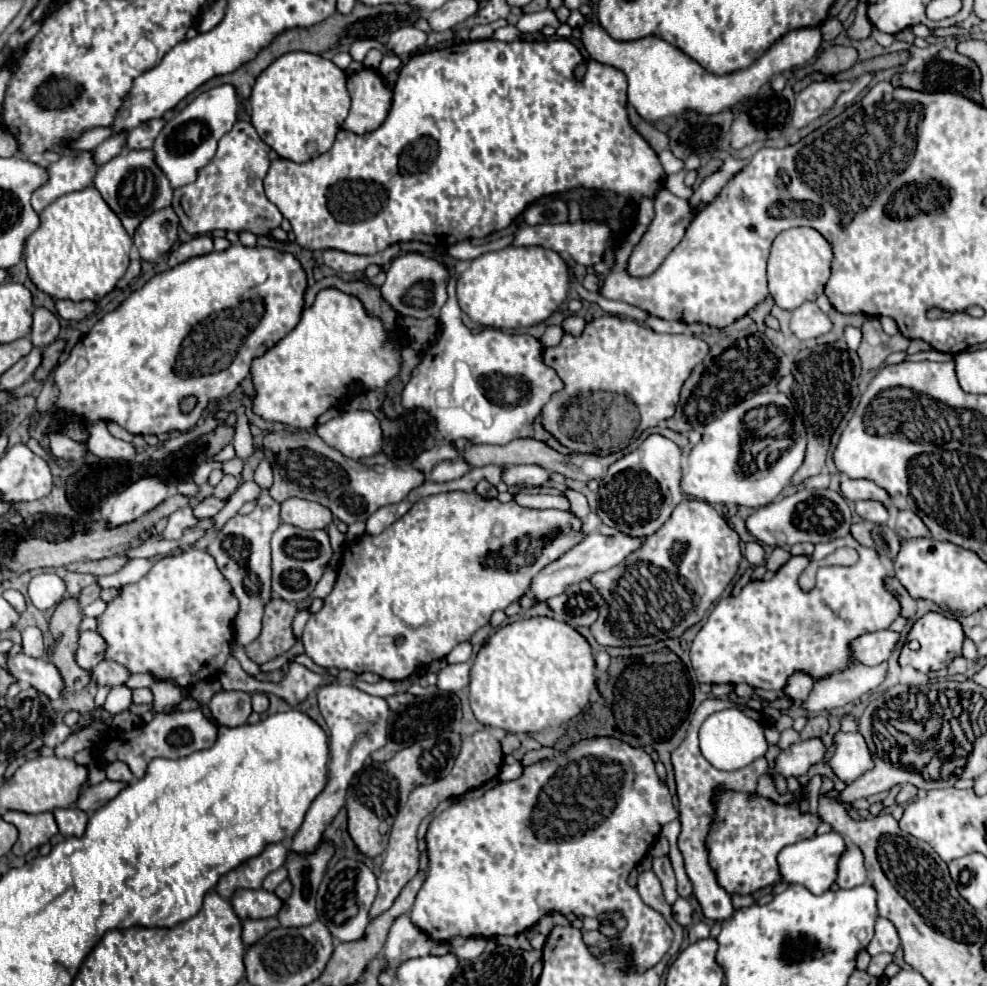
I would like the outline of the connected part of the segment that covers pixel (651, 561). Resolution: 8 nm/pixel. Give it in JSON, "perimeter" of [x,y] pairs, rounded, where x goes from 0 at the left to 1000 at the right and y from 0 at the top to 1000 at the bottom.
{"perimeter":[[[699,506],[687,512],[681,518],[677,530],[673,530],[665,543],[659,543],[648,557],[636,563],[632,571],[600,583],[598,591],[608,599],[612,618],[608,618],[608,624],[604,632],[598,634],[598,640],[602,648],[612,656],[652,656],[673,650],[675,646],[687,648],[697,636],[711,630],[713,622],[744,587],[750,569],[752,559],[746,539],[738,534],[734,524],[721,512]]]}

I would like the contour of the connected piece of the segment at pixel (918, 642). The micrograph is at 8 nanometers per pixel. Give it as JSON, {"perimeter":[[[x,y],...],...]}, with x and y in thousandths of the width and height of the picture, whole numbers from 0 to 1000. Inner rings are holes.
{"perimeter":[[[938,622],[924,634],[924,640],[920,642],[918,654],[912,662],[912,674],[922,674],[934,683],[956,678],[965,668],[975,664],[975,650],[975,634],[967,626],[958,626],[954,622]]]}

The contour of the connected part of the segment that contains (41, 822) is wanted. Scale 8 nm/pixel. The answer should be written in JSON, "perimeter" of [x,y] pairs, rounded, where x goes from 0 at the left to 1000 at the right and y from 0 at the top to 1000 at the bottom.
{"perimeter":[[[6,823],[2,827],[2,831],[12,835],[20,845],[18,853],[12,859],[12,865],[18,869],[49,855],[51,849],[59,845],[59,837],[57,837],[53,825],[28,827],[28,825],[20,825],[20,823]]]}

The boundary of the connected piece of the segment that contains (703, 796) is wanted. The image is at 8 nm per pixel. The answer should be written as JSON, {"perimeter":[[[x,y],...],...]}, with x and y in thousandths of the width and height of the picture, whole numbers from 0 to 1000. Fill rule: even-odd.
{"perimeter":[[[715,709],[703,723],[701,731],[699,731],[699,739],[697,745],[693,749],[693,754],[681,764],[681,776],[683,776],[683,788],[685,788],[685,802],[687,802],[687,823],[689,823],[689,835],[691,835],[691,845],[687,849],[687,859],[693,867],[693,875],[695,875],[695,885],[703,898],[703,908],[711,918],[711,924],[717,932],[723,934],[732,934],[736,930],[740,930],[744,926],[740,908],[729,900],[719,875],[717,875],[717,859],[715,859],[715,849],[719,843],[719,837],[723,833],[725,827],[725,814],[723,814],[723,806],[725,802],[752,802],[752,804],[764,804],[766,802],[766,794],[768,790],[778,784],[778,774],[774,768],[766,770],[762,776],[748,780],[748,782],[729,782],[723,780],[709,764],[707,760],[707,739],[711,735],[711,731],[732,719],[738,717],[746,717],[750,721],[754,721],[758,727],[766,729],[766,731],[774,731],[770,721],[760,719],[756,713],[742,713],[740,709]]]}

